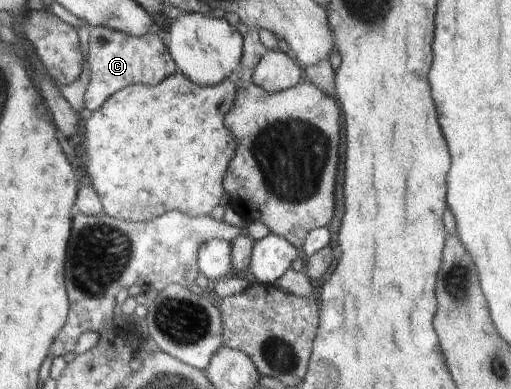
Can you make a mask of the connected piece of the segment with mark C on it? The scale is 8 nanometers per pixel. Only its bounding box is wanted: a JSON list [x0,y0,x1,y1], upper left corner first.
[84,25,177,114]

